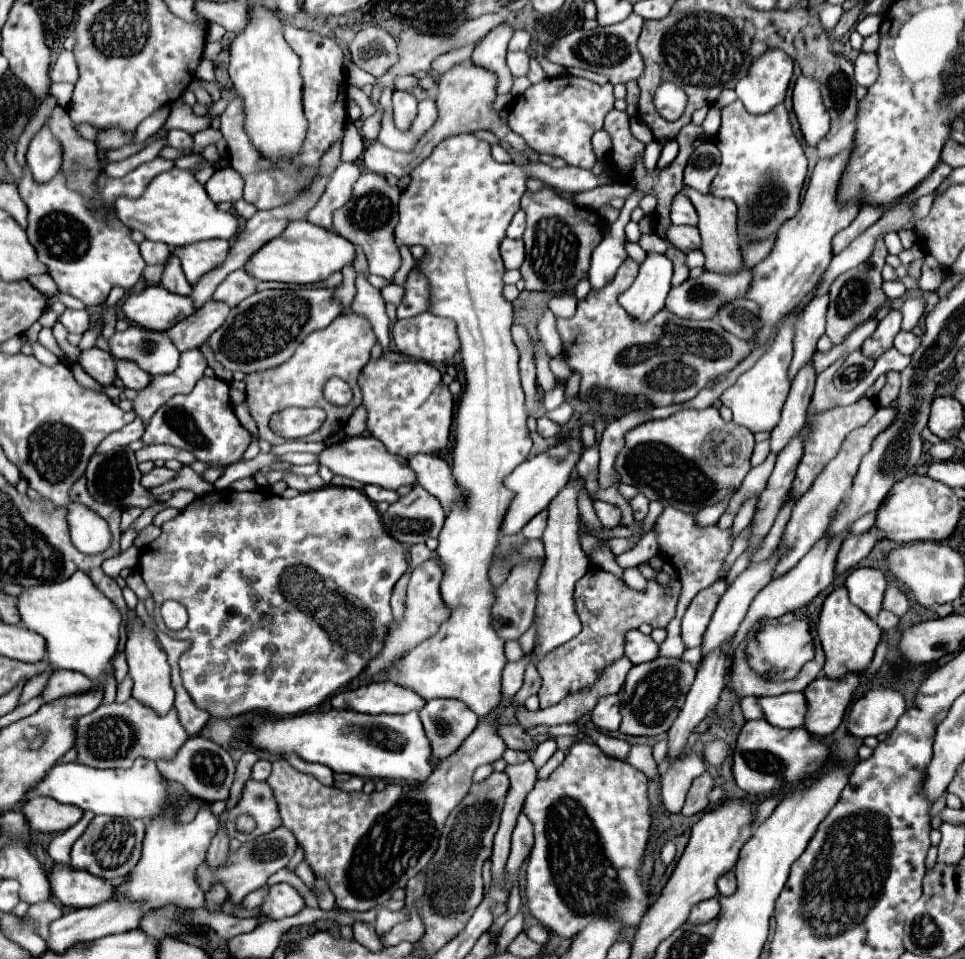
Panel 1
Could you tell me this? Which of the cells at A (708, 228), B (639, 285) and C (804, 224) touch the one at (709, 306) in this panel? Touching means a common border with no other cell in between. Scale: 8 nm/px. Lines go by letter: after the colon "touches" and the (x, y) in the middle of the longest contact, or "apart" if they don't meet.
A: touches (725, 272)
B: touches (666, 296)
C: touches (751, 282)

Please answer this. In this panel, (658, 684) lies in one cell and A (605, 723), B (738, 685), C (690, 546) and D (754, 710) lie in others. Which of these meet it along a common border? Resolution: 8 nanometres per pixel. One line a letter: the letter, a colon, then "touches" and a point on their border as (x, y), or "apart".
A: touches (619, 711)
B: apart
C: touches (670, 656)
D: apart

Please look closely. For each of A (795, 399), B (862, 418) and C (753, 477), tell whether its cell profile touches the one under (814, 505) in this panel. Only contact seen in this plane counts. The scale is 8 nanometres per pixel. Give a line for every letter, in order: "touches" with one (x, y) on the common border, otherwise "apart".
A: apart
B: touches (839, 451)
C: apart

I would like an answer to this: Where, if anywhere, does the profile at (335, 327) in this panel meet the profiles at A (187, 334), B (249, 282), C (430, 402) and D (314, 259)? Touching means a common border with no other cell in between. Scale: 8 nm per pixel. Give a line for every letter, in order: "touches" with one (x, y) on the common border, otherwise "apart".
A: apart
B: apart
C: touches (359, 385)
D: apart

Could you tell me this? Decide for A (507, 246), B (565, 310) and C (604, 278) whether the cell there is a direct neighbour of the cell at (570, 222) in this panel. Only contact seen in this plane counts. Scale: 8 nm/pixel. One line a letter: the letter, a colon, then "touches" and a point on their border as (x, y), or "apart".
A: touches (524, 253)
B: touches (561, 294)
C: touches (593, 249)

